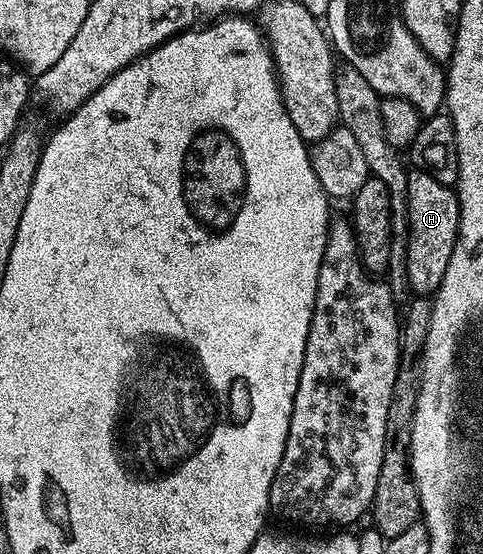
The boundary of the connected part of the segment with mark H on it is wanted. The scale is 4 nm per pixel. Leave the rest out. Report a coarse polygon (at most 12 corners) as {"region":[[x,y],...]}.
{"region":[[407,172],[407,285],[431,297],[459,232],[459,196]]}

